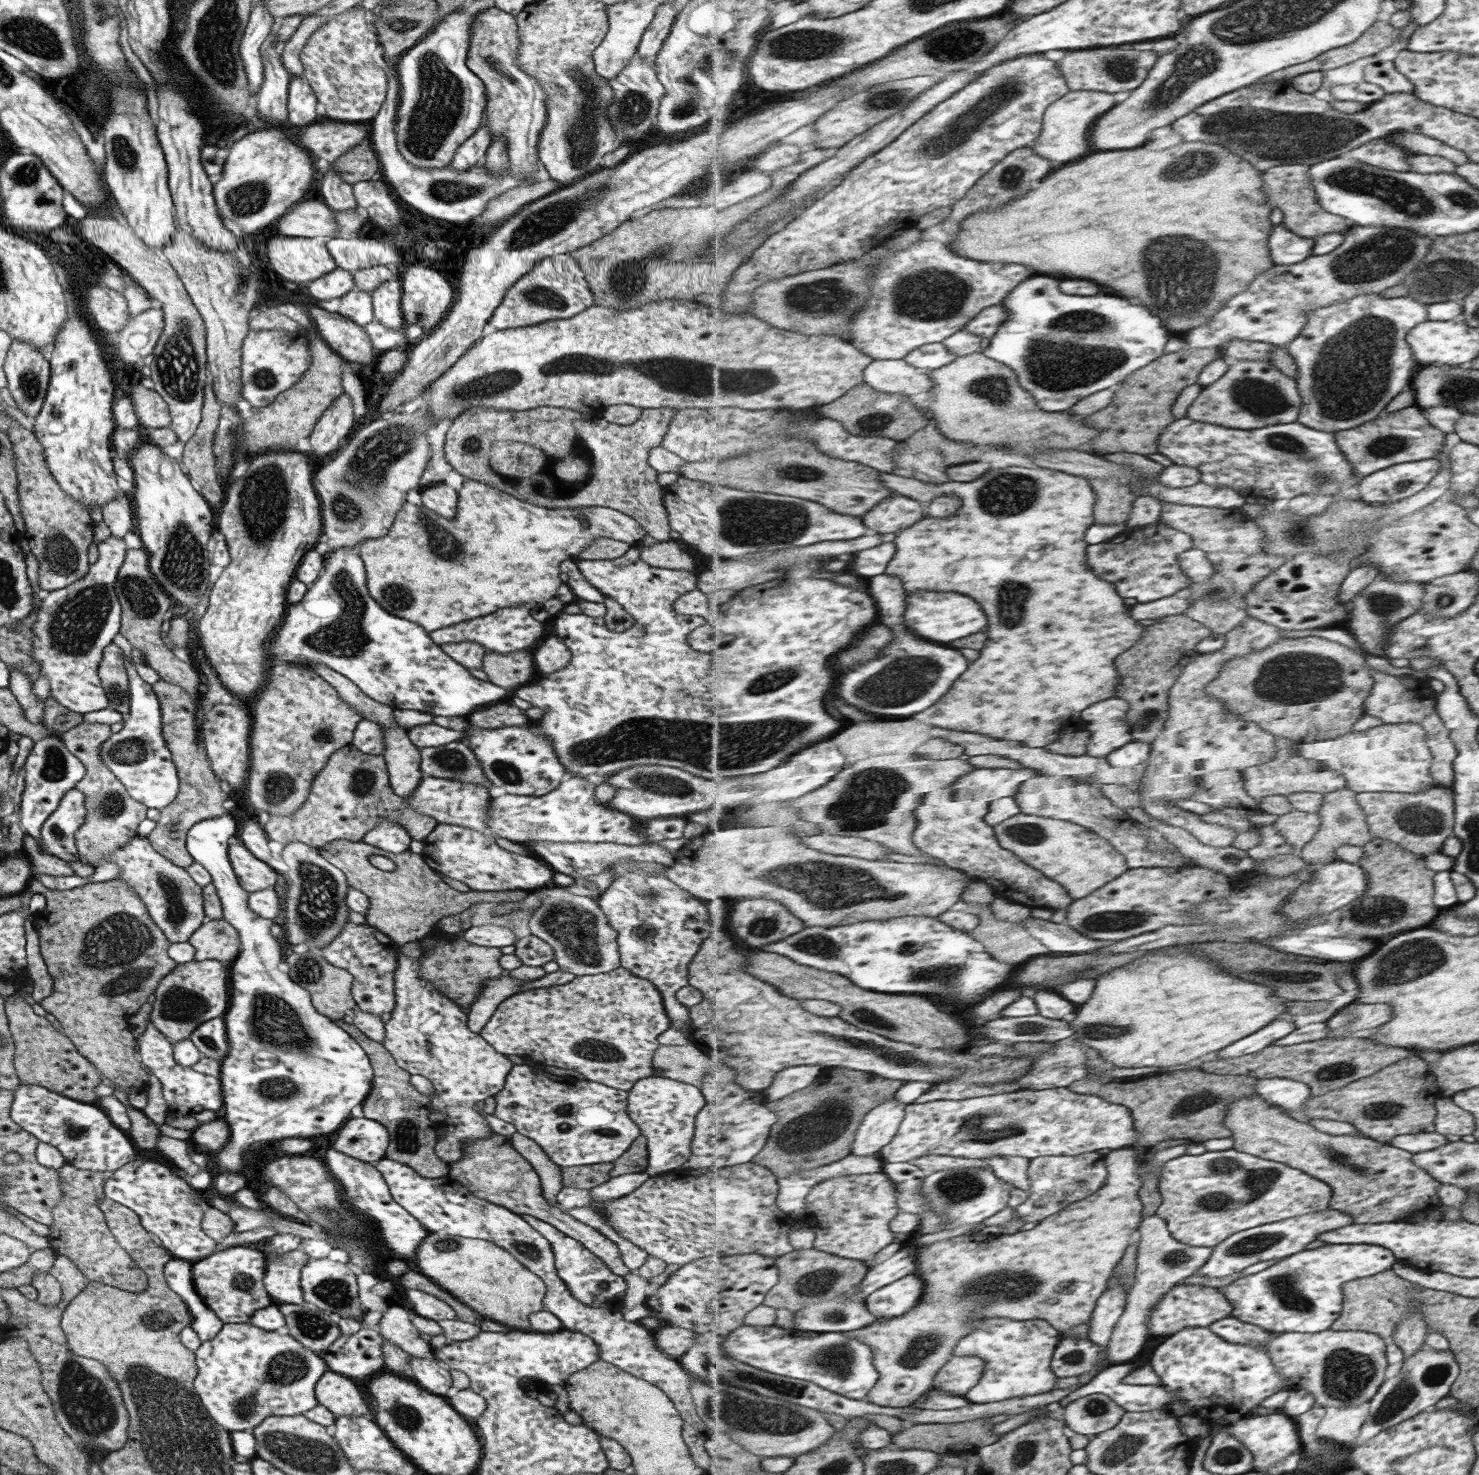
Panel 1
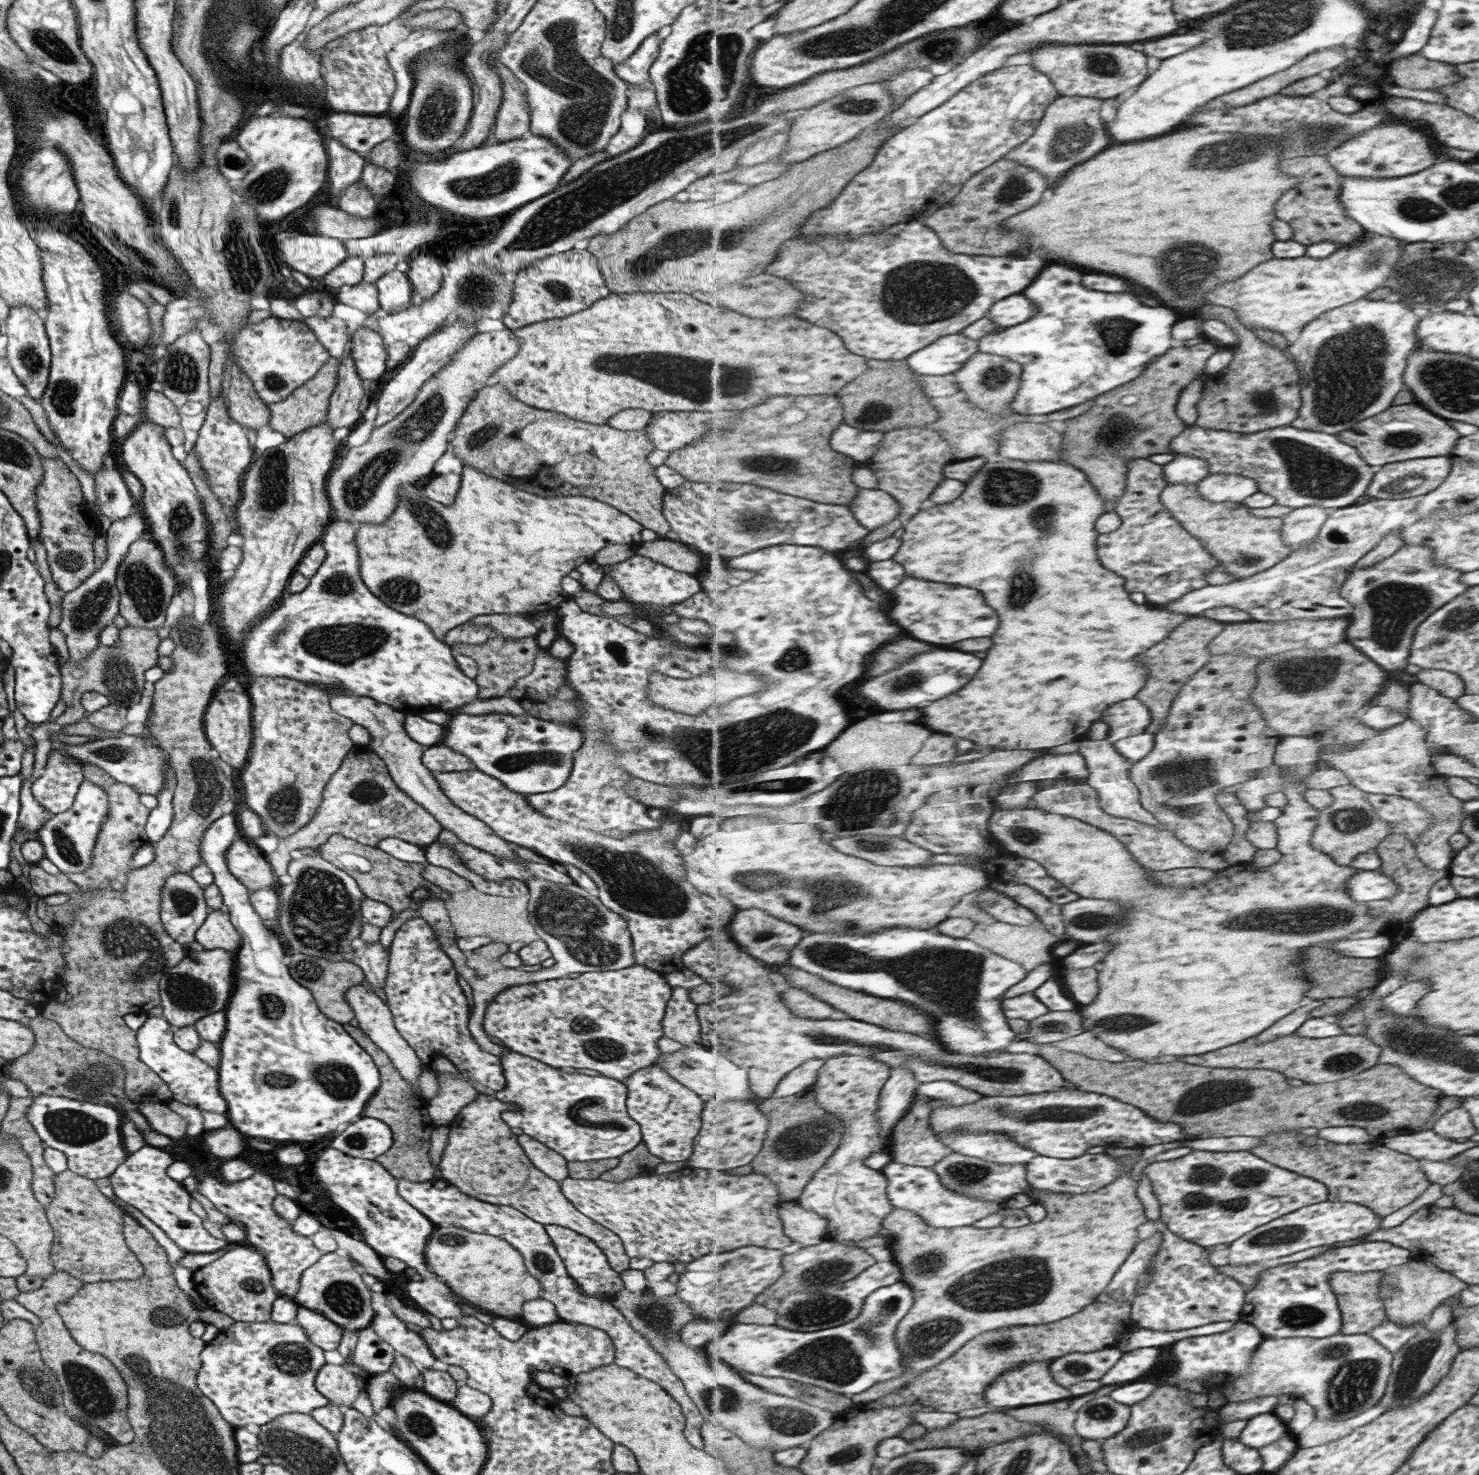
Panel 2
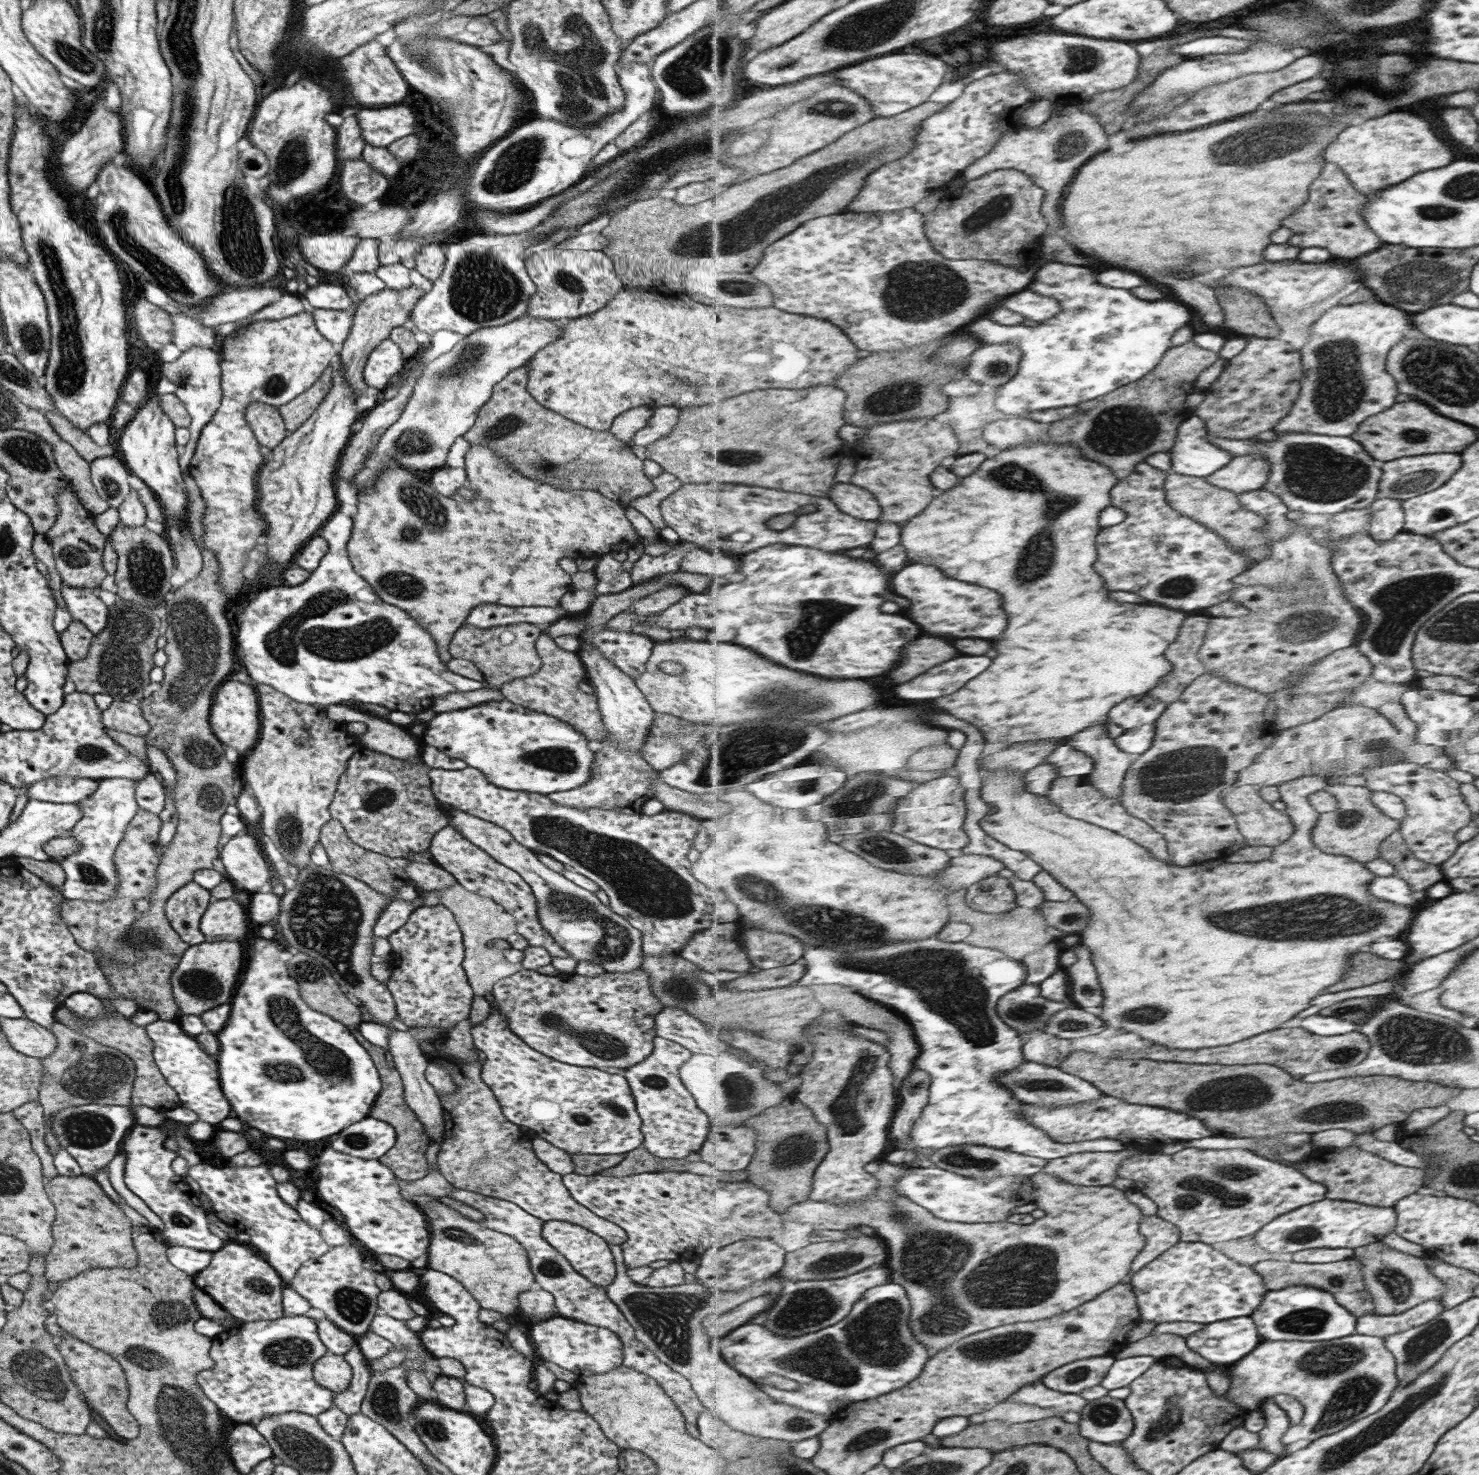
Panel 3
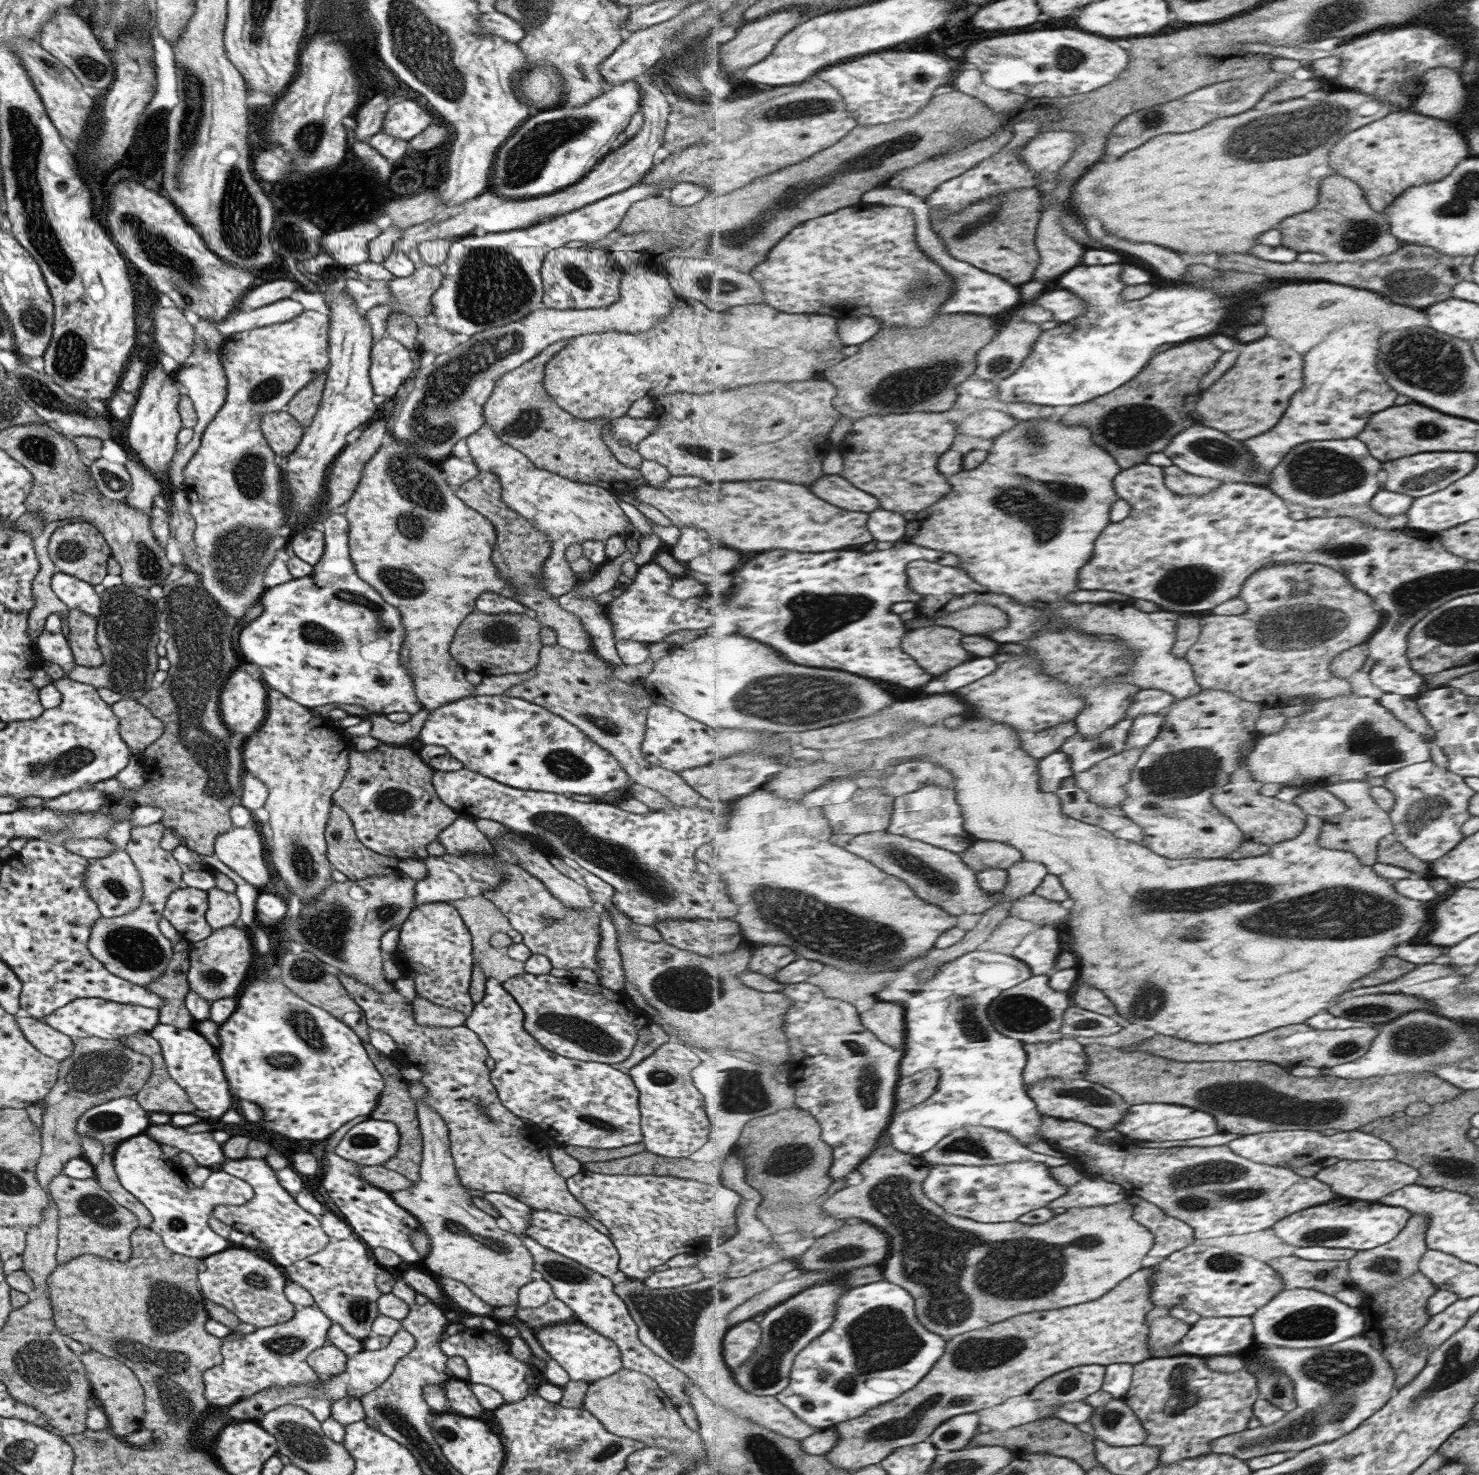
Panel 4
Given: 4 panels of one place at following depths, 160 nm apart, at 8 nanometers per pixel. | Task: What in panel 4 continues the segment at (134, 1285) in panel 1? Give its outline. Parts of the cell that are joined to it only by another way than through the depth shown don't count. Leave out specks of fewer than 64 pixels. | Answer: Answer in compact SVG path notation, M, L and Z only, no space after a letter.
M63 1174L57 1175L51 1179L48 1184L48 1191L54 1200L58 1212L58 1235L56 1236L56 1253L55 1260L59 1264L67 1264L77 1256L91 1255L99 1256L105 1260L115 1260L119 1262L129 1260L130 1251L130 1234L132 1230L138 1227L136 1216L126 1208L119 1206L108 1192L94 1178L77 1180L69 1178Z

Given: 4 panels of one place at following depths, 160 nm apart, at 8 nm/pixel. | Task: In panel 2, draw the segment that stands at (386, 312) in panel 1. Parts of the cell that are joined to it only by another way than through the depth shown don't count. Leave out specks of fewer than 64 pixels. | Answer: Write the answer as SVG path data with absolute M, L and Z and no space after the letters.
M390 270L381 275L374 283L377 289L378 308L385 312L404 307L410 300L412 286L405 272Z

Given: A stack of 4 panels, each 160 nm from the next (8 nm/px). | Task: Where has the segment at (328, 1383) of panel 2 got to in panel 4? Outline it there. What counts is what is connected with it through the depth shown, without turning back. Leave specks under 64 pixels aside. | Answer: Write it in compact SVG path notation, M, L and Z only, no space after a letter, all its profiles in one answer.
M325 1344L308 1352L306 1363L316 1372L319 1380L324 1381L343 1372L346 1359L346 1354L340 1348Z

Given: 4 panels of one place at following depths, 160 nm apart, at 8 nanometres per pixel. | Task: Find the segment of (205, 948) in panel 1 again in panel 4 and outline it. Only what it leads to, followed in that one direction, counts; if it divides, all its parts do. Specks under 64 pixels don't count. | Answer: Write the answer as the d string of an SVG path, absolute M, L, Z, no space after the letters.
M217 887L206 890L207 908L205 924L213 929L233 926L240 914L240 904L235 893Z

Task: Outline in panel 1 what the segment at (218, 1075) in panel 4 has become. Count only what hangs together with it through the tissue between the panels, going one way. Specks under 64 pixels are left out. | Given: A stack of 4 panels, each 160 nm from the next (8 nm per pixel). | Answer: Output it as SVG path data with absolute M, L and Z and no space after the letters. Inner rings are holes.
M147 1020L145 1029L136 1038L141 1064L159 1080L161 1094L169 1112L193 1115L201 1110L217 1111L222 1105L220 1080L217 1077L197 1072L191 1067L182 1067L172 1058L172 1044ZM150 1157L134 1158L127 1164L120 1166L113 1171L111 1177L103 1183L104 1196L132 1210L140 1220L141 1226L161 1242L163 1247L171 1257L179 1260L191 1261L191 1259L203 1259L214 1252L216 1241L209 1238L200 1227L200 1220L205 1206L198 1193L187 1186L187 1178L178 1177L174 1173L174 1168L155 1161Z

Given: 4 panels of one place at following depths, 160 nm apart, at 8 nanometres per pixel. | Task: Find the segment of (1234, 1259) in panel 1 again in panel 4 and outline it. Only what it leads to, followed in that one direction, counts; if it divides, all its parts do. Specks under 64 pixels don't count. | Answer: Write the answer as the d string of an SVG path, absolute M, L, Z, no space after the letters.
M1341 1196L1329 1204L1306 1208L1289 1215L1280 1220L1273 1230L1283 1242L1296 1247L1325 1246L1366 1251L1393 1240L1405 1226L1410 1215L1410 1212L1403 1207Z

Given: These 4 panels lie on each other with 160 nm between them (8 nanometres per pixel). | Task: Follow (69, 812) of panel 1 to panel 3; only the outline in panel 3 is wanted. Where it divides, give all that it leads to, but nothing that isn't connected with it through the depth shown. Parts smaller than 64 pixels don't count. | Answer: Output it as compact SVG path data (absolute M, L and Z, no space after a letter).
M123 778L100 779L95 791L77 804L81 817L71 830L63 836L77 840L79 851L61 858L59 866L63 869L64 880L60 886L61 894L68 900L87 900L103 902L114 896L118 886L118 876L113 864L113 852L121 842L127 823L135 817L137 804L134 790L137 782Z

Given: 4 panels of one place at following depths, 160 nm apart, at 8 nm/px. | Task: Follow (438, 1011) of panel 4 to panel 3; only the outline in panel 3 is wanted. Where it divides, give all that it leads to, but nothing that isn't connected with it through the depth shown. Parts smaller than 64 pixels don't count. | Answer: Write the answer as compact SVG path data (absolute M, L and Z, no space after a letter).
M409 1027L405 1030L392 1030L388 1036L387 1050L388 1055L395 1065L395 1070L400 1074L402 1080L402 1094L404 1095L405 1104L414 1112L416 1119L424 1126L429 1144L426 1146L424 1157L428 1166L438 1171L436 1167L436 1156L443 1138L443 1129L445 1121L443 1120L442 1108L439 1096L435 1089L425 1080L424 1070L428 1065L426 1055L419 1049L419 1041L432 1041L438 1038L440 1028L437 1027Z

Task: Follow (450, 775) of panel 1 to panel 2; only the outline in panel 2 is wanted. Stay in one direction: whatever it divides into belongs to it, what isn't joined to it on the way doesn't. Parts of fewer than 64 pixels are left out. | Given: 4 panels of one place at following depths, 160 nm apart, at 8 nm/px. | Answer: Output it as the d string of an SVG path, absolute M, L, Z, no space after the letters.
M442 744L425 747L422 752L422 763L433 774L436 772L461 772L462 770L473 769L470 760L466 756Z

